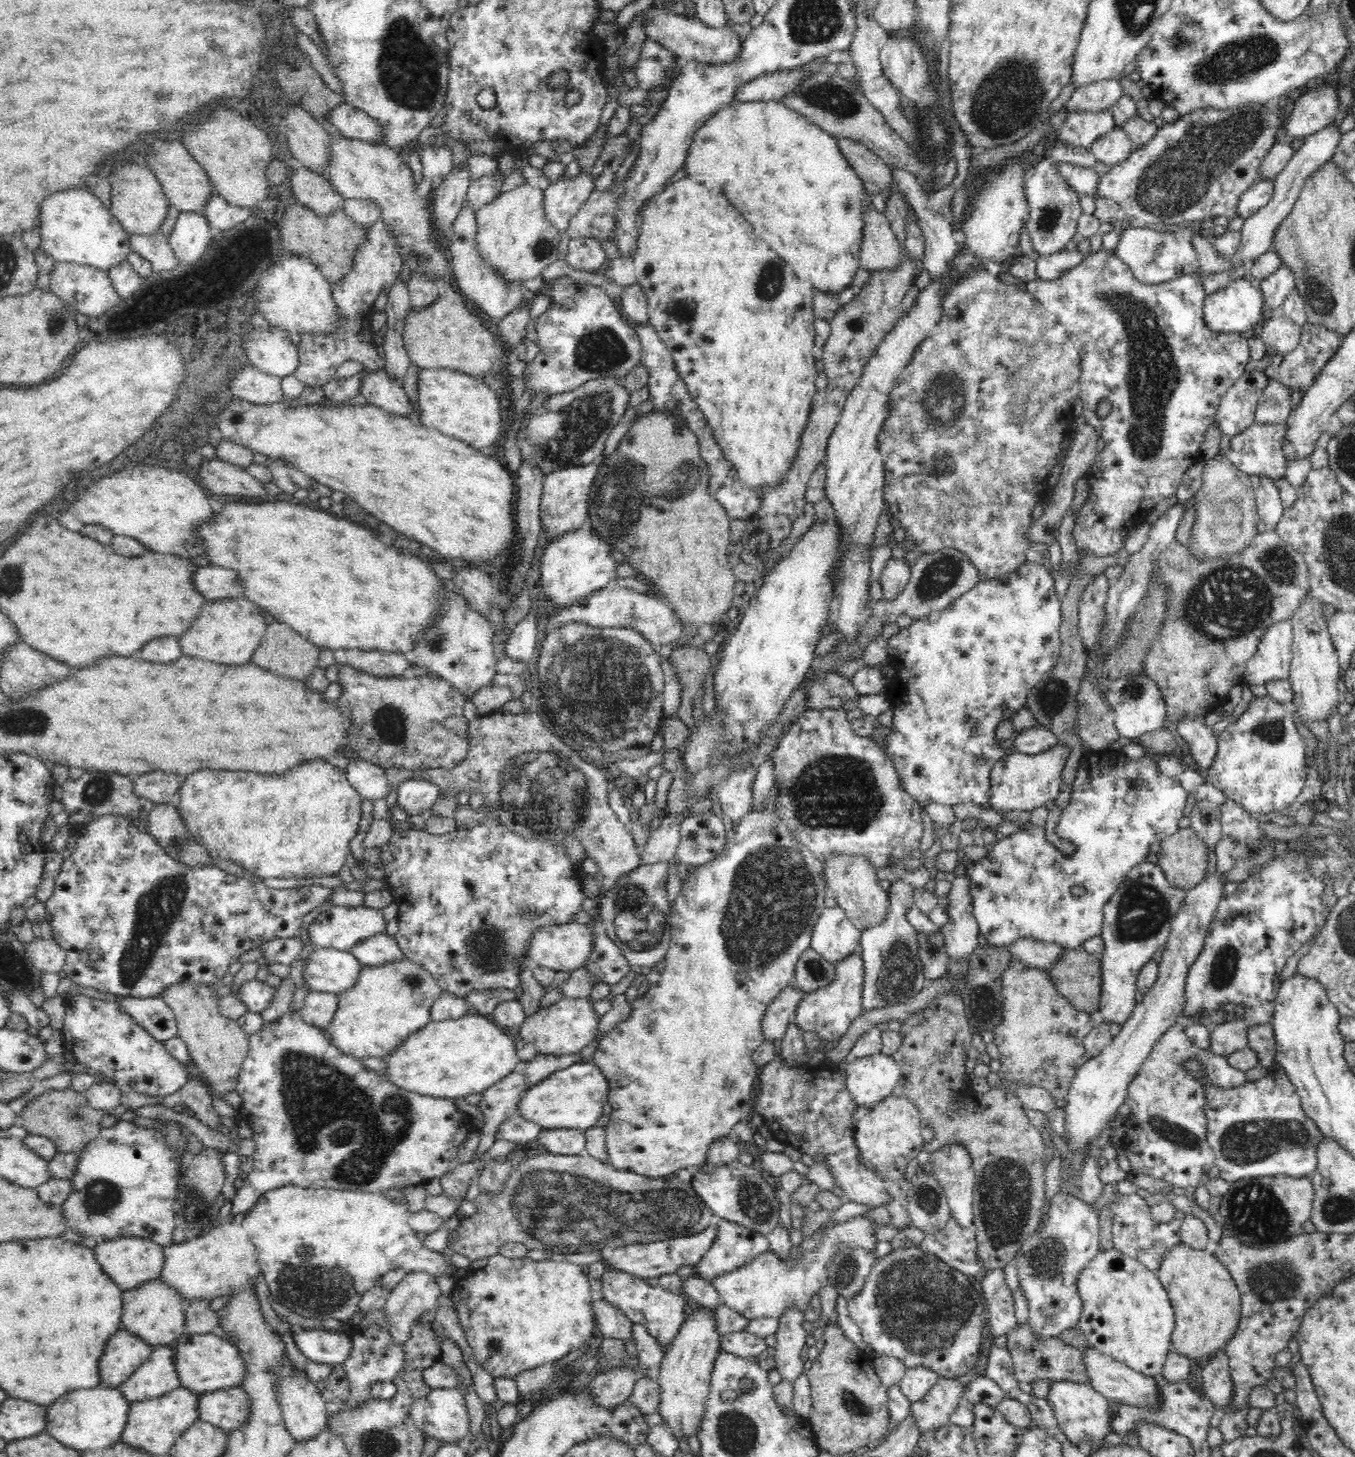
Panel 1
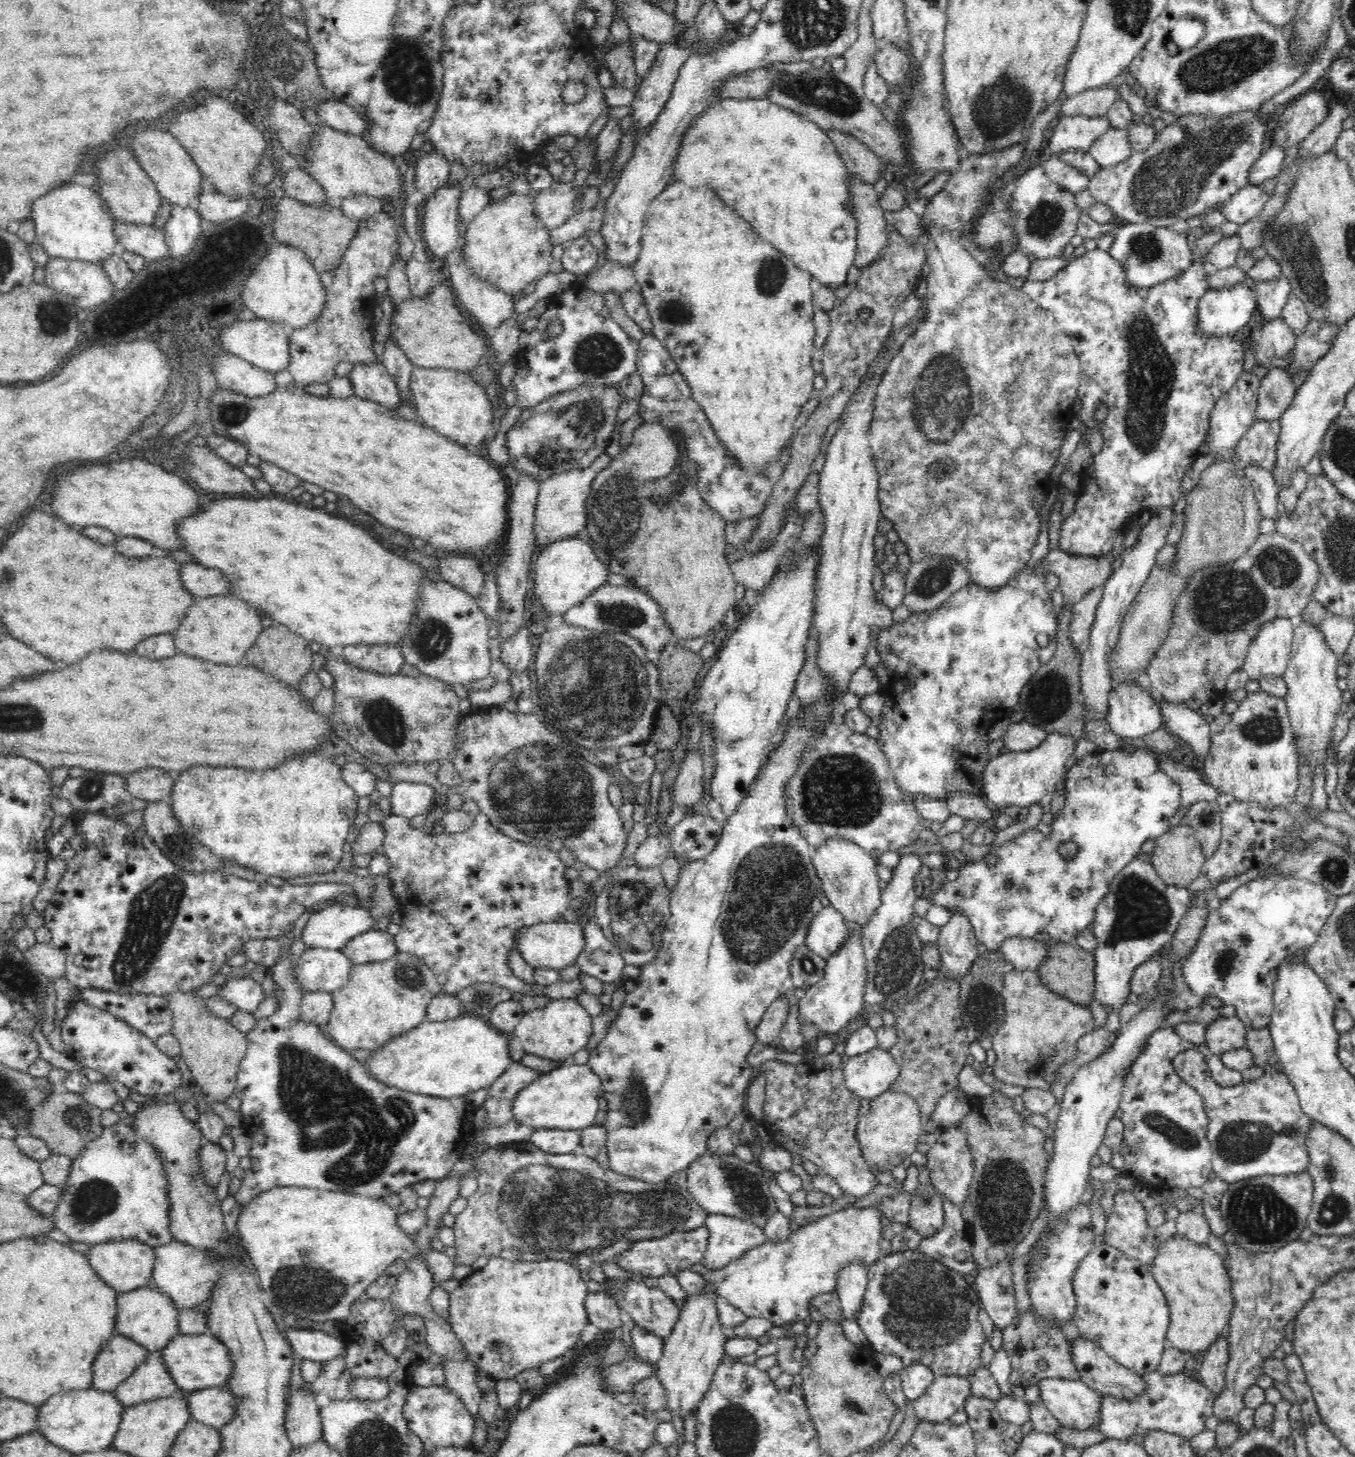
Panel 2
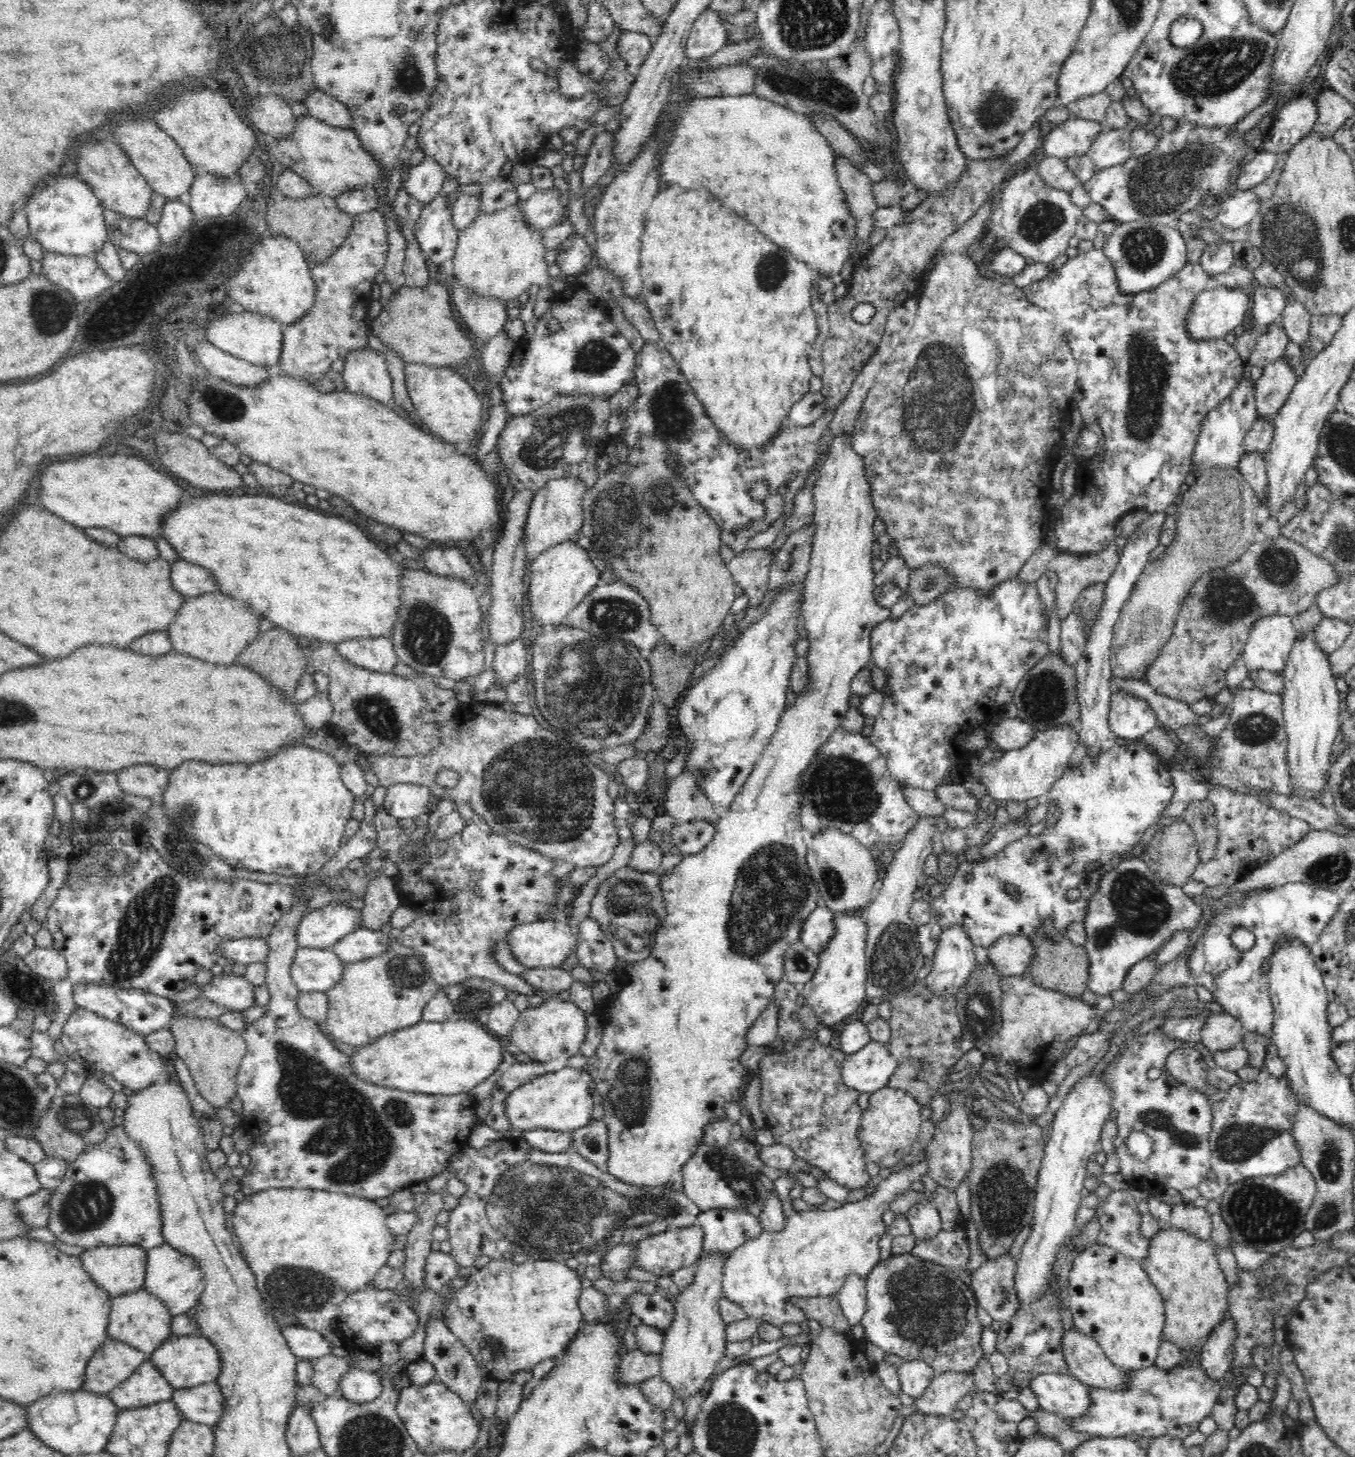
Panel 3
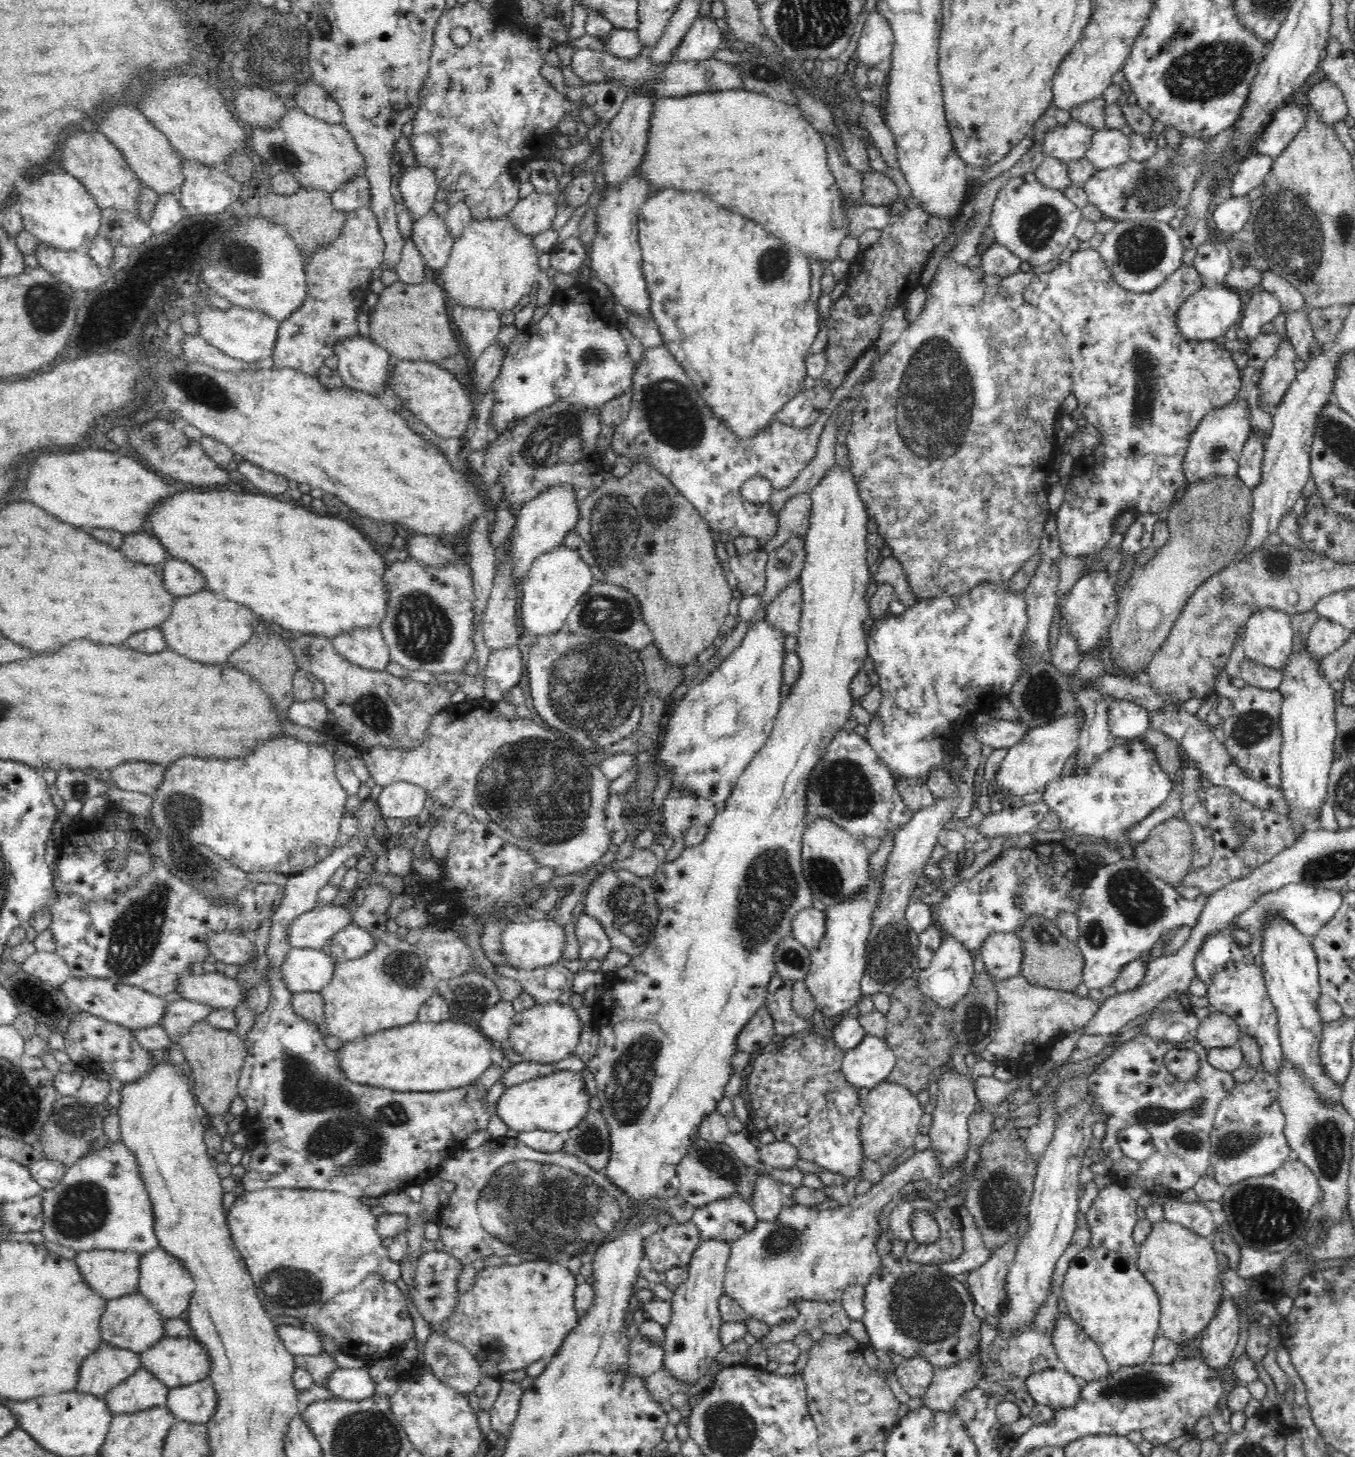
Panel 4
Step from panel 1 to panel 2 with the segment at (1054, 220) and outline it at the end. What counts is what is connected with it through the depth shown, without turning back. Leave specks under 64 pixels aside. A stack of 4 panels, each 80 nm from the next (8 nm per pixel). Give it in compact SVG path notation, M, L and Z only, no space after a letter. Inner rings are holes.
M1042 165L1020 176L1015 184L1014 197L1014 205L1020 210L1020 218L1016 220L1016 239L1020 250L1038 259L1062 255L1066 245L1077 234L1082 213L1075 194L1054 181Z

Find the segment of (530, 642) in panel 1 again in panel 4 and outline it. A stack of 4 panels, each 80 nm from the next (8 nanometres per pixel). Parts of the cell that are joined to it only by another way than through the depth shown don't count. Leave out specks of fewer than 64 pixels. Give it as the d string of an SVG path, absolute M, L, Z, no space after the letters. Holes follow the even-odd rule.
M518 645L494 649L485 668L484 697L491 701L502 700L504 694L518 685L524 674L524 660Z

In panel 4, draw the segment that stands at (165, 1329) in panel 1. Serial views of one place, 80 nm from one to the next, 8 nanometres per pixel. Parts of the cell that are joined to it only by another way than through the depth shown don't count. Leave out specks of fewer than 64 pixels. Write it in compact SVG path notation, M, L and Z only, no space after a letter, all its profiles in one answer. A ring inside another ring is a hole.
M138 1292L121 1298L110 1299L100 1322L102 1342L117 1347L128 1347L128 1349L138 1353L146 1352L146 1350L153 1348L158 1340L165 1337L164 1324L167 1320L156 1307L156 1303L150 1301L146 1296L138 1294Z

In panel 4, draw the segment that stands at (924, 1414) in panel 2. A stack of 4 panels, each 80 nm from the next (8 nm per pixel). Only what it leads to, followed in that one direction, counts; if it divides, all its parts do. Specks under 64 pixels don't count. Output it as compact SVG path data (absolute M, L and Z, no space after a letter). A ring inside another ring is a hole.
M979 1354L954 1366L937 1368L926 1392L921 1396L923 1406L932 1412L948 1412L955 1408L962 1394L979 1386Z

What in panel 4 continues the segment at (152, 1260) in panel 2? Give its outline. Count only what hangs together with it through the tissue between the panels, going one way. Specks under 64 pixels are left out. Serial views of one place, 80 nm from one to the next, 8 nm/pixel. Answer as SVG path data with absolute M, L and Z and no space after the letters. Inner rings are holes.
M89 1250L76 1252L75 1261L84 1275L86 1283L97 1294L108 1300L121 1298L128 1294L135 1294L139 1290L140 1258L143 1253L132 1250Z

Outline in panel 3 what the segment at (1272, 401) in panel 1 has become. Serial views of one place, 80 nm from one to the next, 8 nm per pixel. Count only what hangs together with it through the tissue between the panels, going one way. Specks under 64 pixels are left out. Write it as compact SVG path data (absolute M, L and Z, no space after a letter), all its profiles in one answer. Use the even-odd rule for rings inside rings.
M1285 356L1263 368L1263 375L1256 382L1256 404L1259 418L1272 418L1286 404L1297 377Z

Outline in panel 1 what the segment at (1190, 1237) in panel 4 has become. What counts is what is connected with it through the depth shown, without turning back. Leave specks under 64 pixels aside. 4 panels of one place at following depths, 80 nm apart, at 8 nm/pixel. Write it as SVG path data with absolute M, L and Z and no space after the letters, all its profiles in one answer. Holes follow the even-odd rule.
M1182 1243L1165 1254L1162 1266L1156 1274L1169 1293L1176 1315L1172 1337L1172 1350L1189 1357L1214 1358L1238 1334L1242 1314L1242 1294L1229 1270L1216 1258L1211 1249L1192 1250Z

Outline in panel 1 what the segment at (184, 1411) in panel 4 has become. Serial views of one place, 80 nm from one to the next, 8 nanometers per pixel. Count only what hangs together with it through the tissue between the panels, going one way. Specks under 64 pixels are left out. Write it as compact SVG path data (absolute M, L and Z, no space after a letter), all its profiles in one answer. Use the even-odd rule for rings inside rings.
M242 1385L200 1395L200 1419L218 1428L238 1430L252 1418L253 1398Z

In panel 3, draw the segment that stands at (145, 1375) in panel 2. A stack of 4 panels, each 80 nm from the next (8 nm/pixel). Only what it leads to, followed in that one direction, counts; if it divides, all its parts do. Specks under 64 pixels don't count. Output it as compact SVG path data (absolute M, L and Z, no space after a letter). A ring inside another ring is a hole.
M147 1359L130 1378L121 1382L108 1395L121 1411L170 1400L175 1391L158 1365L154 1365L152 1359Z

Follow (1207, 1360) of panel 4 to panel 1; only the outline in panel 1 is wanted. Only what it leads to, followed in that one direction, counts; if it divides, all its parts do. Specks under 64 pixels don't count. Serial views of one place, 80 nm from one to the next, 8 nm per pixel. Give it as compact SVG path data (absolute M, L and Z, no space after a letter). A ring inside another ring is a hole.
M1224 1350L1210 1358L1202 1371L1204 1396L1208 1397L1215 1410L1226 1410L1232 1406L1236 1396L1236 1385L1230 1376L1230 1361Z

